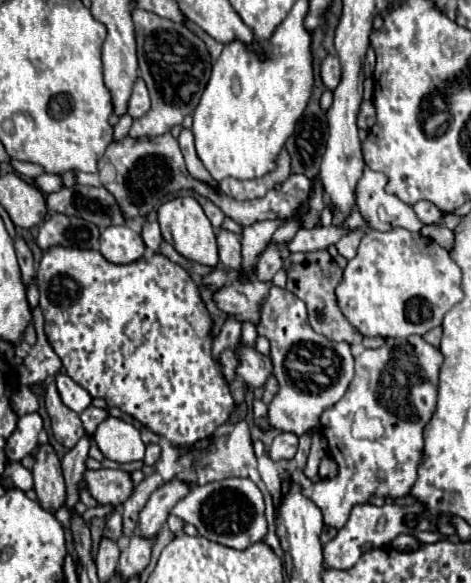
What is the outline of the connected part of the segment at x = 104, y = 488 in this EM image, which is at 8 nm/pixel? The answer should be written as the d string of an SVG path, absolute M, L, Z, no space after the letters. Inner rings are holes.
M87 469L83 479L87 491L99 505L113 505L113 507L121 505L133 491L129 473L119 469L99 469L99 471Z

